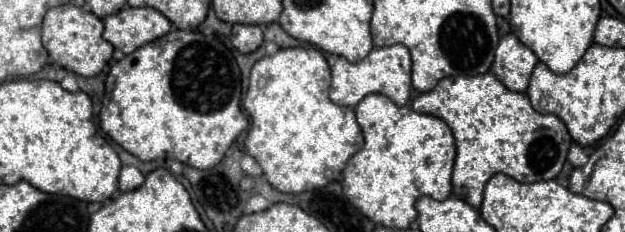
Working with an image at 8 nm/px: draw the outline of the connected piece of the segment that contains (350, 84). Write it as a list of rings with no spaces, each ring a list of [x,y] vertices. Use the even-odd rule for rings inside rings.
[[[405,45],[375,47],[363,61],[357,63],[349,63],[345,57],[339,57],[331,71],[333,83],[329,97],[333,103],[343,107],[355,107],[369,93],[383,93],[397,105],[405,105],[411,97],[411,55]]]

